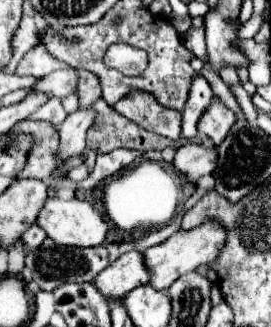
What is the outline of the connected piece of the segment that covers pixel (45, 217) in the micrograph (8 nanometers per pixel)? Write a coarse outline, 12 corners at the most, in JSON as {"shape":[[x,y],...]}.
{"shape":[[46,198],[36,222],[60,246],[100,246],[90,202]]}

